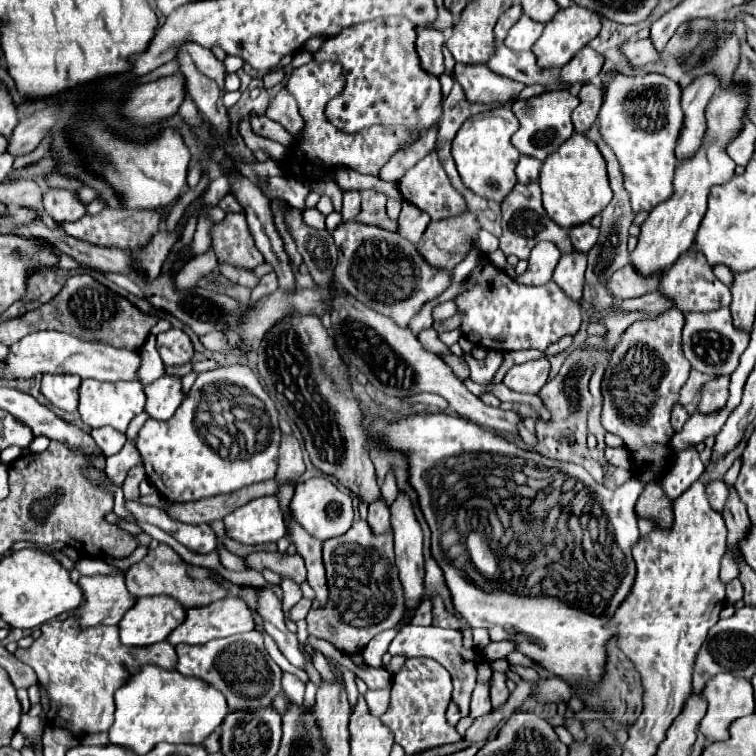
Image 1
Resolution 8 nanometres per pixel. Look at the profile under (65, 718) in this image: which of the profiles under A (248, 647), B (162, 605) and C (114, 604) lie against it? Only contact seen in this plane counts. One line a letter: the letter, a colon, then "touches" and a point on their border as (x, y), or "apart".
A: touches (176, 657)
B: touches (135, 645)
C: touches (90, 626)

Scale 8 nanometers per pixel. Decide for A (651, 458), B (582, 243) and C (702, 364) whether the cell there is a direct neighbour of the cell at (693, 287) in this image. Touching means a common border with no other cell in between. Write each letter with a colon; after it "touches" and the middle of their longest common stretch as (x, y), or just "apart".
A: touches (679, 309)
B: apart
C: touches (706, 311)

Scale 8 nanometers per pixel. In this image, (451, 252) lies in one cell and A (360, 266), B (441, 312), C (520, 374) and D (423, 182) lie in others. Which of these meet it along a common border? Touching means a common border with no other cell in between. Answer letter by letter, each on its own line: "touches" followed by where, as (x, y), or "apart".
A: touches (427, 262)
B: apart
C: apart
D: touches (448, 217)

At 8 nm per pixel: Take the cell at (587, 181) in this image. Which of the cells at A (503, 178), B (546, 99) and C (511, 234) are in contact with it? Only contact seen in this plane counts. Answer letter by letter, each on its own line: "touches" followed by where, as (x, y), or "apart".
A: apart
B: touches (559, 147)
C: touches (546, 212)

